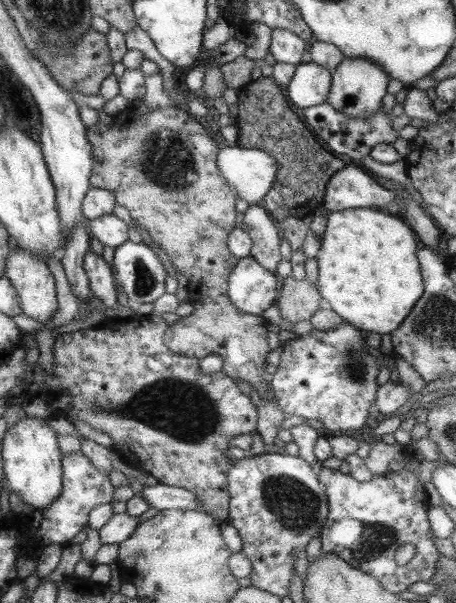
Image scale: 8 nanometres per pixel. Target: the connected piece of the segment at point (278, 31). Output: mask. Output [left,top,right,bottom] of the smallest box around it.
[268,28,309,65]

